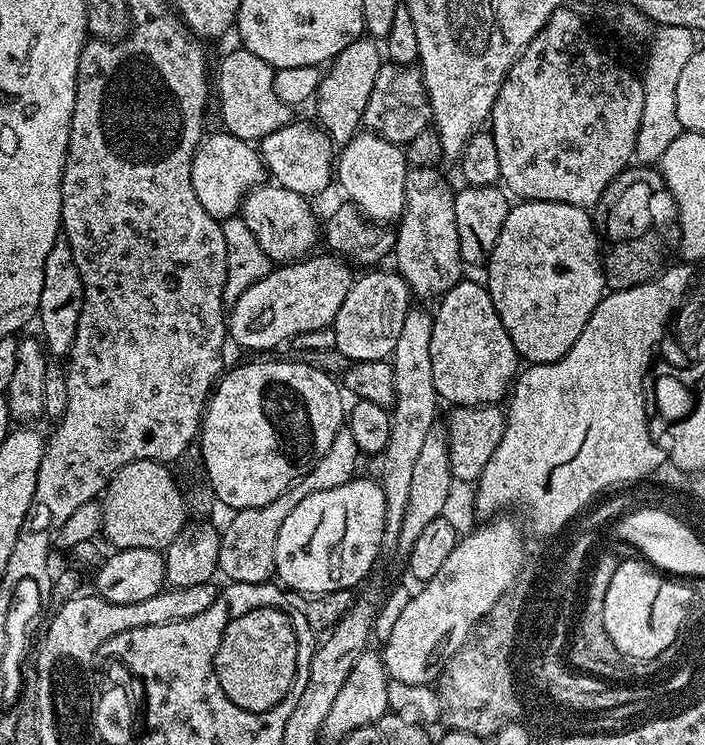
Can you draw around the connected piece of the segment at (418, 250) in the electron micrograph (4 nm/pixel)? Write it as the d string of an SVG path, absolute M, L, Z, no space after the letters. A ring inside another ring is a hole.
M409 167L406 174L406 206L400 215L394 249L395 271L407 282L413 297L439 298L462 278L458 250L458 226L454 222L453 189L448 189L435 167Z

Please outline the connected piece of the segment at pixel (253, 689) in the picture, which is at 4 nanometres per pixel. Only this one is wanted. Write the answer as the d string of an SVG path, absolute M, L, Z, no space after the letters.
M258 607L231 620L215 652L215 674L230 702L250 713L268 712L286 696L297 670L300 641L284 611Z

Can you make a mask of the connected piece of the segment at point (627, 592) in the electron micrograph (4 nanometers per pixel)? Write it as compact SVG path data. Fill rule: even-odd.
M629 558L624 568L616 572L616 580L611 580L608 587L608 608L604 608L604 616L608 616L608 633L616 636L614 646L620 644L624 652L653 656L664 645L678 640L680 618L688 604L689 592L674 578L668 582L656 580L654 567L646 565L645 568L645 561L640 560Z

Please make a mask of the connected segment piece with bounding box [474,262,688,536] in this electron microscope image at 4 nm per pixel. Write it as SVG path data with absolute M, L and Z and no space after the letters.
M676 262L673 268L672 265L665 267L656 279L642 286L621 292L609 291L594 314L590 314L586 330L578 334L578 342L570 346L561 360L549 364L528 364L525 372L523 369L515 377L506 404L506 430L502 434L502 442L498 442L498 450L494 450L490 462L486 462L486 470L482 470L474 484L476 508L484 518L512 510L508 508L521 508L529 526L538 535L563 533L569 527L578 502L586 499L586 494L597 492L600 484L627 476L640 476L640 471L656 468L661 463L658 460L661 445L657 437L646 430L650 408L644 405L646 393L640 389L640 372L644 372L644 360L648 360L652 340L660 336L664 316L672 312L672 304L676 304L676 300L680 300L680 292L684 292L684 280L688 280L684 262Z

